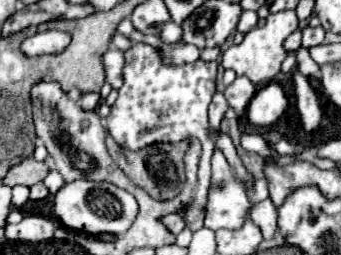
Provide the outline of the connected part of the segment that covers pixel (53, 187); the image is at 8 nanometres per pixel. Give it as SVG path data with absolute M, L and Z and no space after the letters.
M51 169L51 173L45 177L45 181L43 181L43 183L45 183L45 187L49 189L49 193L51 193L51 195L55 195L55 193L63 187L63 183L65 183L65 181L63 181L63 177L61 177L55 169Z

